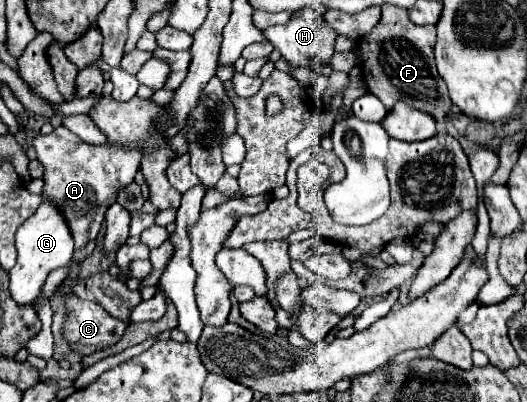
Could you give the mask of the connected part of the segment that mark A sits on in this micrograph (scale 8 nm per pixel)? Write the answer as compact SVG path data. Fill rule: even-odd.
M66 127L54 129L50 135L38 135L32 141L36 157L44 167L42 195L48 197L66 217L68 229L72 229L74 247L80 249L88 241L96 239L106 209L116 201L120 189L132 183L140 169L142 153L138 149L126 151L114 145L88 145Z

